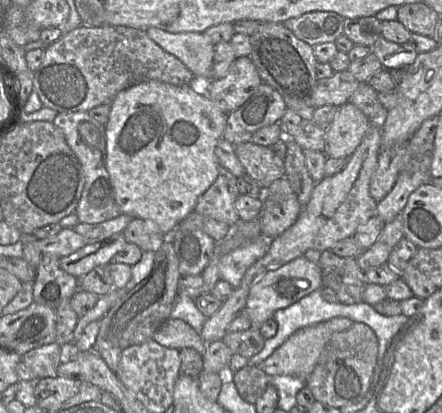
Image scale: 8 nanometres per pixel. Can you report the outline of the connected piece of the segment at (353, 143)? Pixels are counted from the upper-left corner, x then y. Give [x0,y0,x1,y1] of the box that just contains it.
[325,101,372,160]

